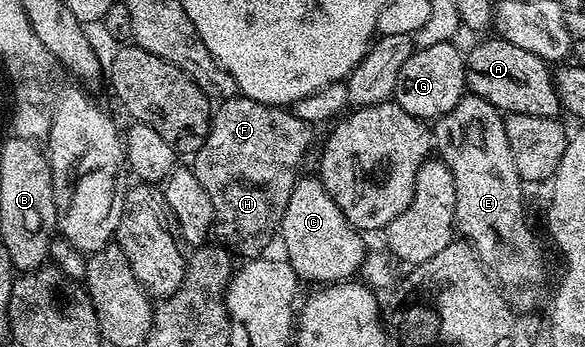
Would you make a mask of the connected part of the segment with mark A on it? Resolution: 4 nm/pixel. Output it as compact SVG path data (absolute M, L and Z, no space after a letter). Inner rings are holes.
M491 38L467 52L464 73L467 90L490 101L501 113L557 118L562 108L553 72L548 72L549 64L534 53L526 53L526 49L518 49L518 45L510 45L510 41Z

